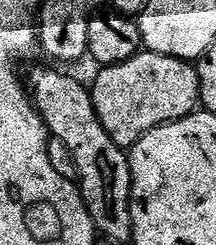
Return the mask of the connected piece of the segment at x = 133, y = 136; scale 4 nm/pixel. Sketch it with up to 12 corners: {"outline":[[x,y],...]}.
{"outline":[[140,50],[89,88],[124,150],[200,107],[194,63]]}

